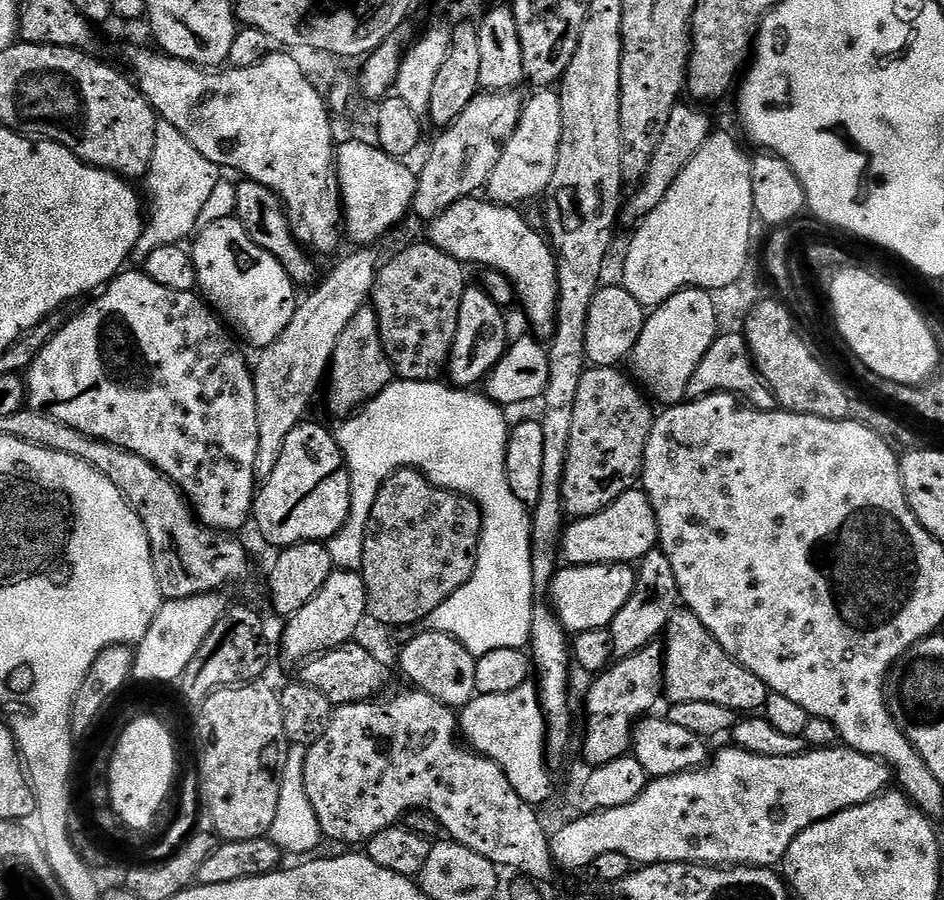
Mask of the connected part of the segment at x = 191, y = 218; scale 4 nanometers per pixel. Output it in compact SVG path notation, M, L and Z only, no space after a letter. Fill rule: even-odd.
M165 120L157 121L154 156L151 159L151 166L148 167L148 174L144 180L148 188L148 196L146 192L148 203L146 223L142 234L138 238L138 242L135 243L134 250L131 251L129 263L133 267L141 267L150 254L158 250L159 247L183 243L187 237L188 240L195 233L202 207L204 207L211 193L213 193L215 186L221 181L222 172L216 164L199 154L194 146L190 146L190 142L186 141L182 134L174 126L171 126L170 123Z

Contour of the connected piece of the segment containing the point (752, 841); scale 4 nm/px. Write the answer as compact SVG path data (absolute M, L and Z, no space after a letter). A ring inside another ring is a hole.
M727 746L728 748L724 748L720 753L713 755L711 759L709 759L707 765L703 768L693 768L691 772L683 772L682 774L678 774L677 776L657 776L653 779L647 786L644 788L644 792L642 794L638 794L638 798L634 798L634 802L630 802L626 806L618 806L617 808L611 808L610 810L606 810L605 812L590 812L587 814L577 815L577 820L572 820L569 824L564 824L561 826L557 832L553 831L550 836L550 843L552 845L552 859L556 861L557 869L563 870L564 868L568 872L580 872L583 870L591 869L591 866L596 859L600 857L601 854L626 854L626 858L630 858L632 860L633 865L636 866L647 866L649 864L706 864L709 866L776 866L783 861L784 855L786 854L786 850L790 846L790 842L794 842L794 838L798 838L798 834L802 834L802 830L806 830L810 826L814 826L818 822L822 822L826 818L830 818L834 814L838 814L842 810L846 810L847 808L853 808L854 806L858 806L859 804L864 804L868 800L872 800L875 796L879 796L881 792L885 791L889 787L890 784L890 769L888 765L883 764L881 760L875 760L873 756L867 756L866 754L862 754L861 752L855 752L852 748L847 746L837 746L835 748L821 748L819 750L809 750L801 754L800 756L787 756L786 758L766 758L762 754L750 754L746 750L742 750L741 748L735 746Z

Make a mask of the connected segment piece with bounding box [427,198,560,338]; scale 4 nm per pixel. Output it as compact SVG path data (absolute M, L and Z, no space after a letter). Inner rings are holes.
M469 198L454 202L445 212L431 221L427 239L436 248L441 248L465 266L481 264L480 268L498 270L512 283L515 299L524 307L524 316L532 323L531 331L537 337L551 337L556 328L556 307L558 306L558 261L552 245L543 235L540 236L524 221L524 216L512 206L494 204L487 198Z

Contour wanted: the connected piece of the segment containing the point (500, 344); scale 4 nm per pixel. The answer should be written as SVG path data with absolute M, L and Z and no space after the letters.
M479 286L465 287L462 306L458 310L458 334L454 334L454 346L448 355L446 376L455 387L471 389L483 381L504 353L508 351L510 335L504 321L505 309L496 305Z

